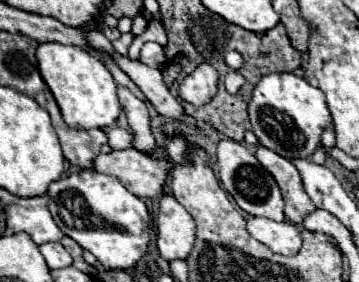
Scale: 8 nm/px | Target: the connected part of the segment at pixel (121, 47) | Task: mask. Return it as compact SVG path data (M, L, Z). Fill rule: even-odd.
M123 33L123 35L121 35L117 41L113 41L115 51L117 51L117 53L127 55L127 49L129 49L129 45L133 43L133 39L135 39L135 35L133 35L133 33Z

